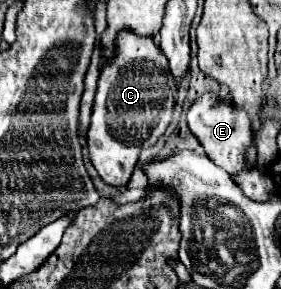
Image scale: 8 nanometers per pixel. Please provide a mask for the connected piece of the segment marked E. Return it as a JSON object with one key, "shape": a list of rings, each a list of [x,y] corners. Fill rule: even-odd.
{"shape":[[[203,93],[195,99],[187,113],[189,131],[199,139],[205,155],[219,167],[223,167],[229,175],[237,175],[245,171],[247,165],[247,149],[253,143],[253,129],[249,115],[245,111],[235,111],[231,101],[221,99],[217,93]]]}

